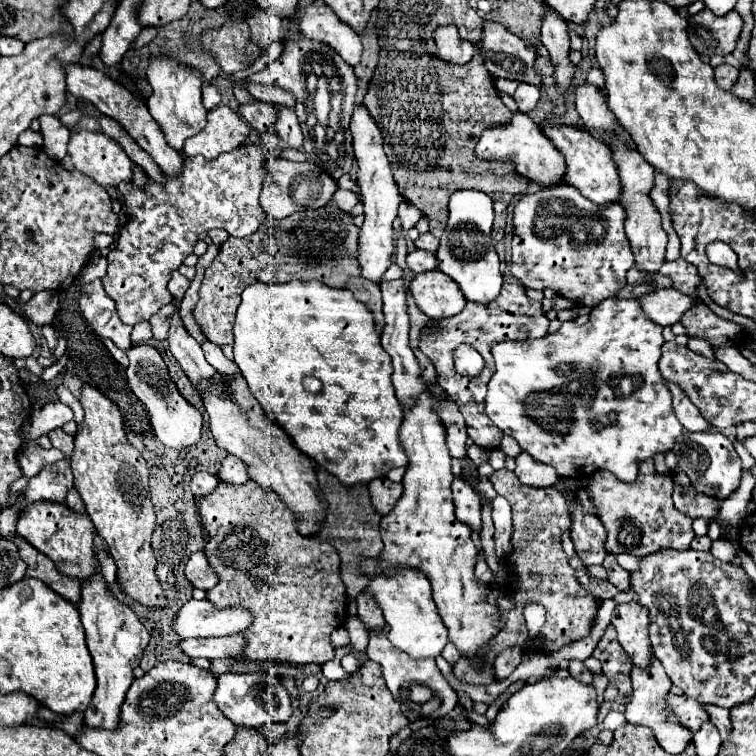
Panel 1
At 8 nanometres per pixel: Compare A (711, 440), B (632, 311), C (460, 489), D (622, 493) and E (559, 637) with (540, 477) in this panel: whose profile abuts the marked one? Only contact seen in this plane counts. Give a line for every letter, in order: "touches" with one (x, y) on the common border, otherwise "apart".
A: apart
B: touches (543, 463)
C: apart
D: apart
E: touches (526, 484)

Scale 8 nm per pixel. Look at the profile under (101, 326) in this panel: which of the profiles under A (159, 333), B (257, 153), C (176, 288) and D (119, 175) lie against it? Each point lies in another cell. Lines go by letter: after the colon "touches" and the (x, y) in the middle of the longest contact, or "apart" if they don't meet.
A: apart
B: touches (114, 304)
C: apart
D: apart

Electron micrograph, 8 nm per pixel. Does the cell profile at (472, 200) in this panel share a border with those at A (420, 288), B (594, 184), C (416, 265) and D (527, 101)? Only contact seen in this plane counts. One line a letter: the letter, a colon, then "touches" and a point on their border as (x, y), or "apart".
A: touches (454, 282)
B: apart
C: touches (436, 260)
D: apart

